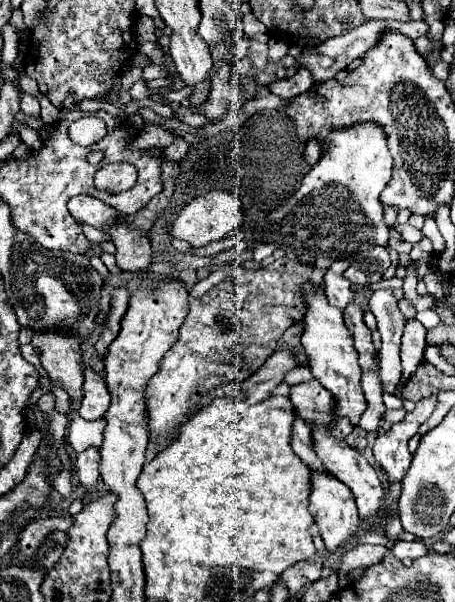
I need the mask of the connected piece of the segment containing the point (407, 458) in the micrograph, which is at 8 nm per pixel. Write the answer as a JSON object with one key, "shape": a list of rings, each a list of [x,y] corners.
{"shape":[[[436,395],[424,397],[416,403],[414,411],[410,411],[400,423],[392,425],[390,431],[384,435],[378,435],[374,443],[374,457],[386,471],[390,483],[404,477],[412,463],[412,455],[408,453],[408,441],[414,433],[418,433],[418,427],[432,415],[436,409]]]}

